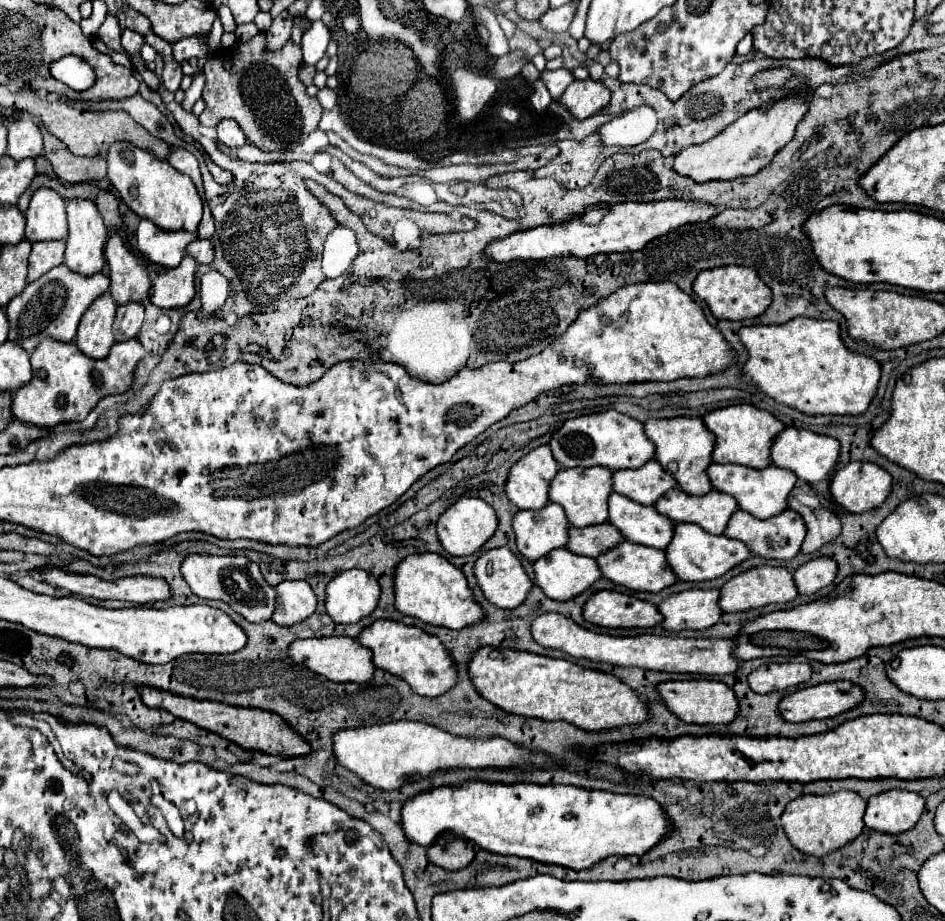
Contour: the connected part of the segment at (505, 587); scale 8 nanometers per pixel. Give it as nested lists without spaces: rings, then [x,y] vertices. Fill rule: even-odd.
[[[507,547],[485,551],[475,563],[475,575],[487,601],[503,609],[521,605],[533,589],[533,581],[525,567]],[[487,567],[491,567],[491,573]]]

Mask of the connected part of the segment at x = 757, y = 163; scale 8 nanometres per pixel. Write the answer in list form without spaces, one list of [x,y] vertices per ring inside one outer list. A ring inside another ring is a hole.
[[[805,89],[777,101],[767,111],[753,109],[739,117],[735,123],[731,123],[721,135],[715,135],[713,139],[687,147],[685,151],[679,151],[673,159],[673,169],[689,177],[697,183],[705,181],[729,181],[743,175],[755,175],[759,169],[769,165],[769,161],[775,157],[779,149],[783,149],[795,135],[797,123],[803,119],[807,111],[807,93]]]

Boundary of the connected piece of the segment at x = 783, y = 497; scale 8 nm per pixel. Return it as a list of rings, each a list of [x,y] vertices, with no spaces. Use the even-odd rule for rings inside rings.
[[[713,463],[709,467],[709,479],[713,483],[713,489],[723,491],[733,495],[739,501],[739,509],[759,517],[759,519],[769,519],[777,513],[781,513],[787,507],[789,493],[797,481],[793,471],[769,465],[765,469],[753,469],[753,467],[741,467],[741,465],[717,465]]]

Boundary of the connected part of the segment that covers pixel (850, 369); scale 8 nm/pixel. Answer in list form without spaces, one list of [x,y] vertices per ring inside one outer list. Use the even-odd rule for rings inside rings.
[[[797,317],[785,325],[743,327],[741,341],[749,351],[745,375],[749,375],[755,381],[755,385],[769,397],[805,415],[861,415],[867,411],[877,393],[877,385],[881,379],[881,363],[869,355],[855,353],[849,347],[845,347],[837,321]]]

